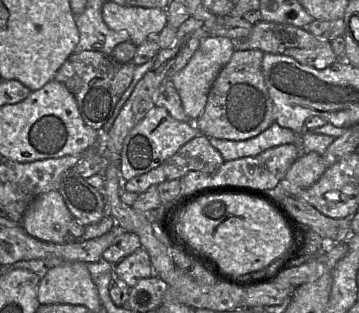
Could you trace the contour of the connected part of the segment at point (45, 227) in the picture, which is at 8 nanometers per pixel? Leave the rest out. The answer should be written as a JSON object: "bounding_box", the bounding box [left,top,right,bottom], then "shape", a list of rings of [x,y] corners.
{"bounding_box":[21,191,75,244],"shape":[[[50,191],[33,200],[23,215],[21,225],[30,236],[38,240],[63,244],[75,242],[75,238],[69,234],[72,219],[61,194]]]}

